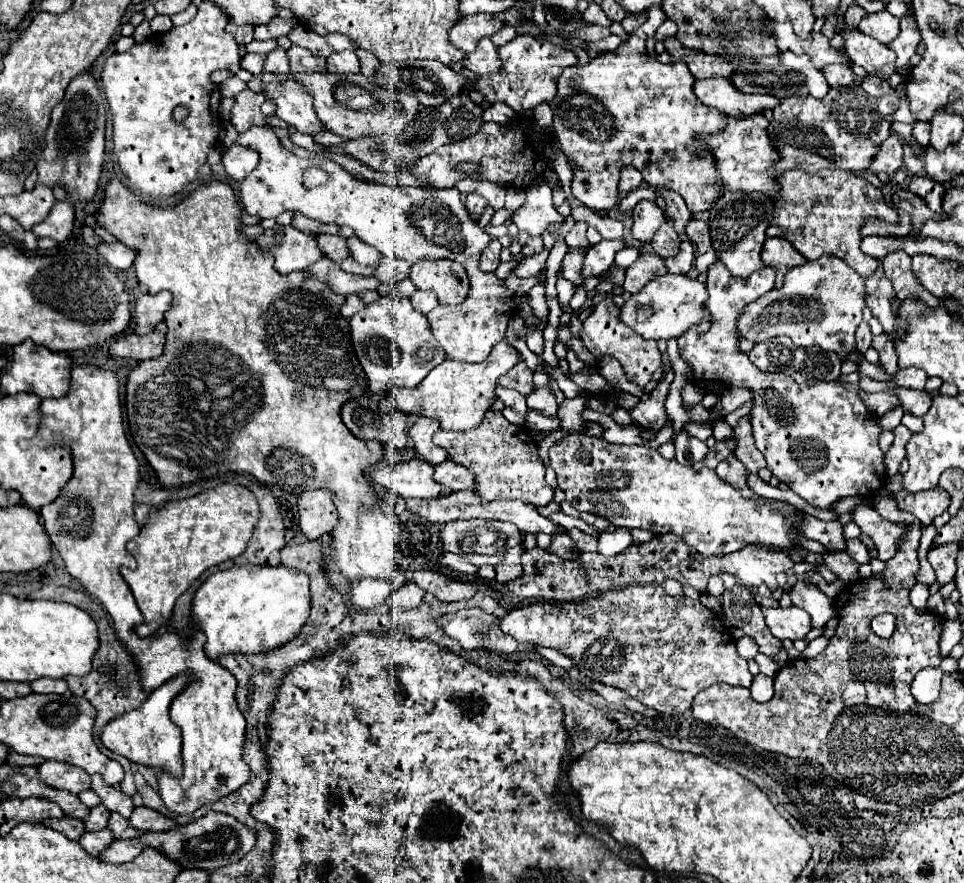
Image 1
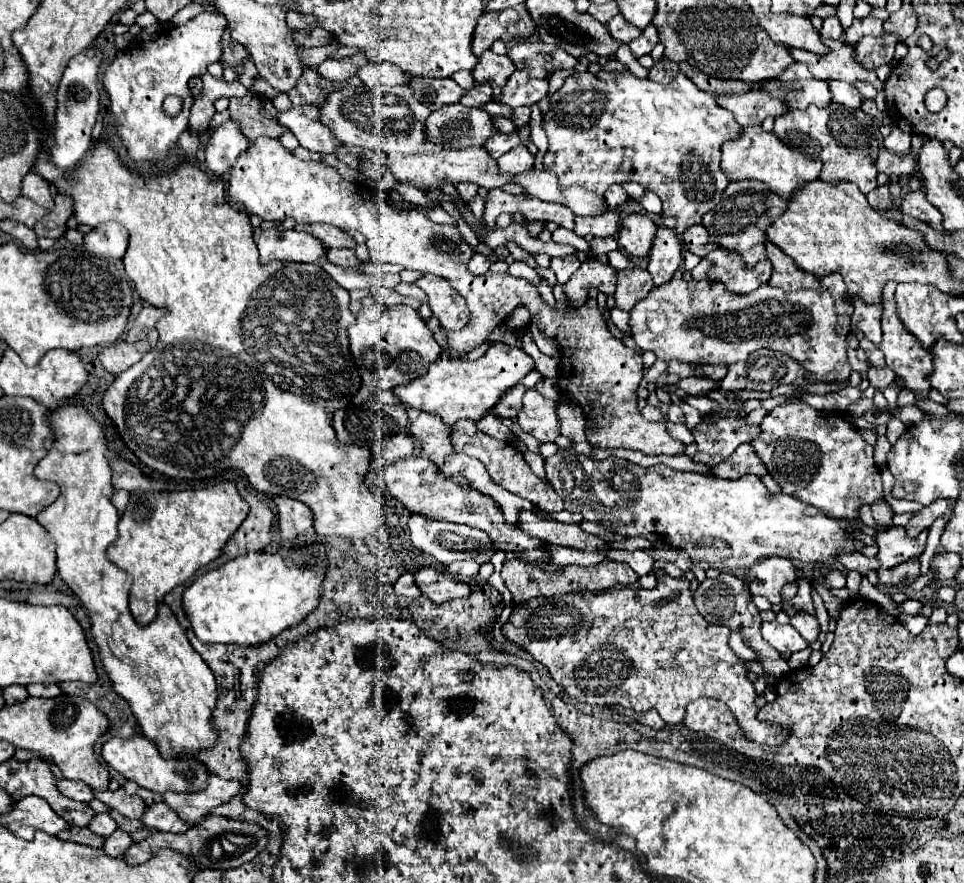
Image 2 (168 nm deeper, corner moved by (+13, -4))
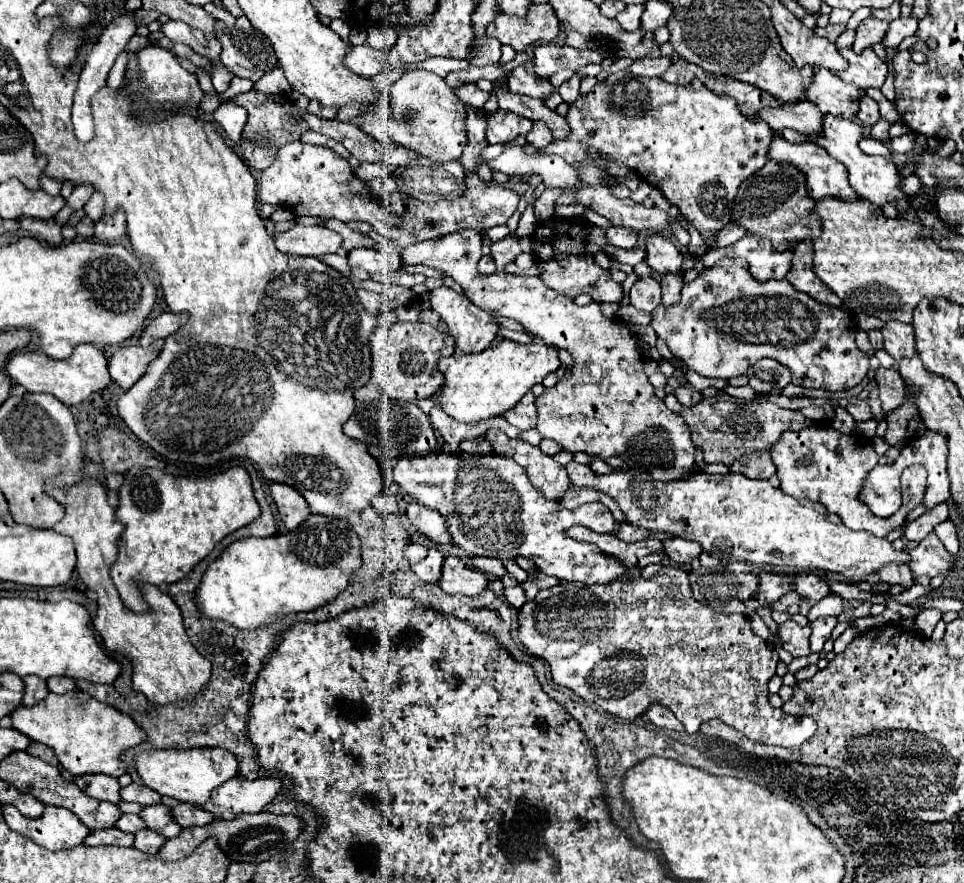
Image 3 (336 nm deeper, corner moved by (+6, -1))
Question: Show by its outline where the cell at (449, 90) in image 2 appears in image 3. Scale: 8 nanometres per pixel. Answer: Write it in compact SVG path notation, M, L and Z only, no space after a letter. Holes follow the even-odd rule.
M464 84L464 86L458 86L454 90L456 98L460 102L464 102L464 106L474 106L474 108L482 108L484 102L488 100L488 92L482 92L476 84Z

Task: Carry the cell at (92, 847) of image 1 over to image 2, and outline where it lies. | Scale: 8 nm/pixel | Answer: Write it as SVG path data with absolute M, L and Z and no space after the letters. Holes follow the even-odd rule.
M117 829L113 835L105 837L103 851L109 853L111 857L121 857L123 853L127 853L129 845L133 845L133 839L129 837L129 833L123 831L123 829Z

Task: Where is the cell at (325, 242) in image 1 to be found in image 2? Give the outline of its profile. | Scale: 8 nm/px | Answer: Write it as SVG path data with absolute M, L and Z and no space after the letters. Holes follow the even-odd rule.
M327 249L327 259L333 265L341 265L341 267L359 267L363 263L357 259L355 251L351 249Z

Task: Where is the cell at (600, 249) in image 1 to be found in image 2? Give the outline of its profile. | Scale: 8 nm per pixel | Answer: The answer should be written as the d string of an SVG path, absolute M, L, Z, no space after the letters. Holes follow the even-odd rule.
M595 237L595 239L591 241L591 251L597 253L597 255L609 253L609 251L613 251L613 249L617 249L617 247L619 247L619 245L617 245L617 241L615 241L613 237Z

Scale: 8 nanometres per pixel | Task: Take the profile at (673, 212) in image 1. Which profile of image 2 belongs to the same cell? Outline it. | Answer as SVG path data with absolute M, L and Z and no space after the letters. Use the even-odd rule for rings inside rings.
M659 225L647 267L647 271L653 277L653 283L663 285L671 281L679 265L681 265L681 245L677 233L665 225Z

